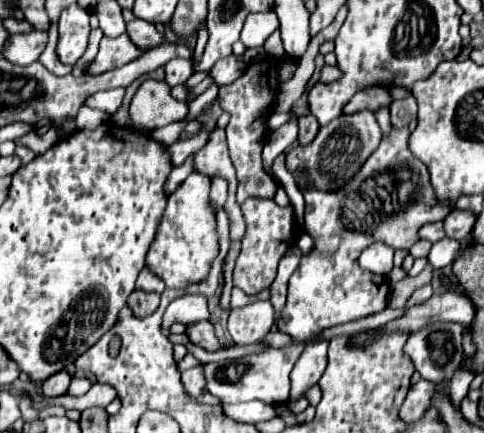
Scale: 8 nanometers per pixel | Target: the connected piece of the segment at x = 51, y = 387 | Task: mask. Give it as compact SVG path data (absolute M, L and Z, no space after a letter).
M62 369L60 373L54 373L52 377L48 377L48 381L42 381L42 393L46 397L58 397L66 393L68 385L70 385L70 375L66 369Z

